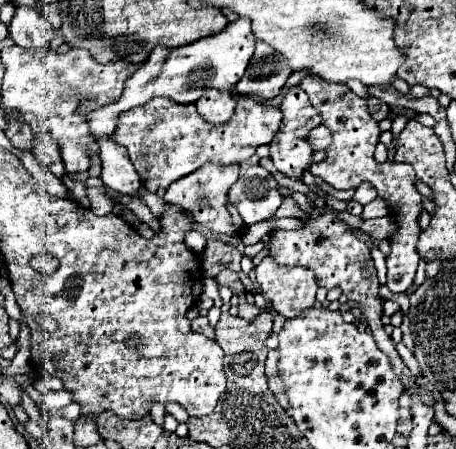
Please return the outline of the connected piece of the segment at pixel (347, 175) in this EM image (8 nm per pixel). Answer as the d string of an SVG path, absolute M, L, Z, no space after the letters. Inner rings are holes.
M306 76L300 82L300 88L308 94L312 106L320 112L322 124L332 132L332 146L328 148L328 158L320 164L312 164L310 172L336 190L348 190L360 186L362 182L370 182L378 190L378 196L390 204L394 220L398 224L398 232L390 238L392 252L386 258L388 288L392 292L406 292L414 282L420 262L420 256L416 254L416 242L420 236L418 216L422 212L422 196L414 188L416 180L414 168L410 168L410 164L398 164L398 162L378 164L374 160L372 154L380 136L380 128L378 122L368 114L366 98L356 96L346 84L328 84L318 76Z

